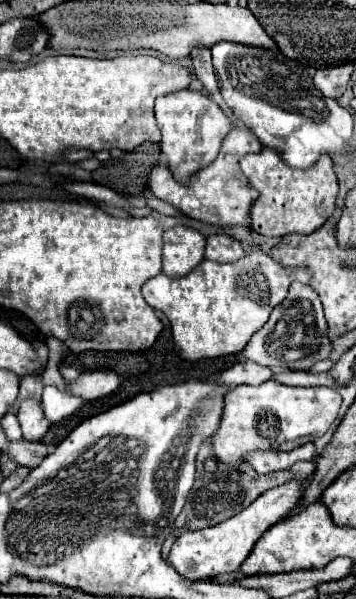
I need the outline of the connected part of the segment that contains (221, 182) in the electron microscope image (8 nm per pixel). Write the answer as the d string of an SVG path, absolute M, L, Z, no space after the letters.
M233 127L229 137L223 141L219 157L205 169L199 169L197 173L193 173L189 177L187 189L173 177L169 167L163 163L153 165L149 179L147 179L147 187L155 197L167 201L169 205L173 205L175 209L179 209L183 215L187 215L191 219L211 223L211 225L249 227L251 225L251 207L257 201L259 193L257 193L257 189L253 189L249 185L249 181L243 176L239 160L243 155L259 153L259 151L261 151L261 143L257 141L255 135L251 135L249 131L243 131L239 127Z

